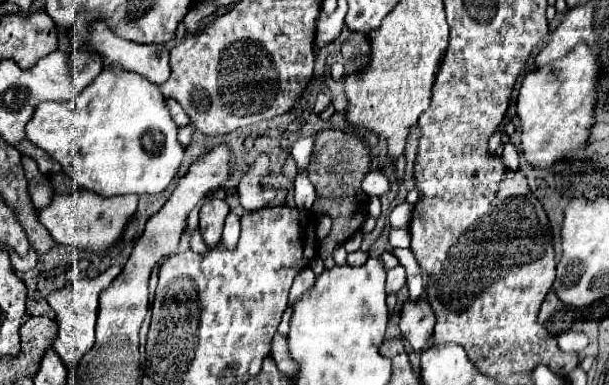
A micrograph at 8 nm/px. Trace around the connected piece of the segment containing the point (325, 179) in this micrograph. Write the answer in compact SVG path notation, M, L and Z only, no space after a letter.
M321 130L315 134L313 156L307 166L309 180L317 192L313 212L317 214L325 212L333 218L331 234L325 240L321 240L321 250L319 250L321 258L331 256L335 246L343 244L365 222L369 198L361 192L361 180L365 178L367 170L369 170L369 150L359 142L355 134L343 134L339 130Z

